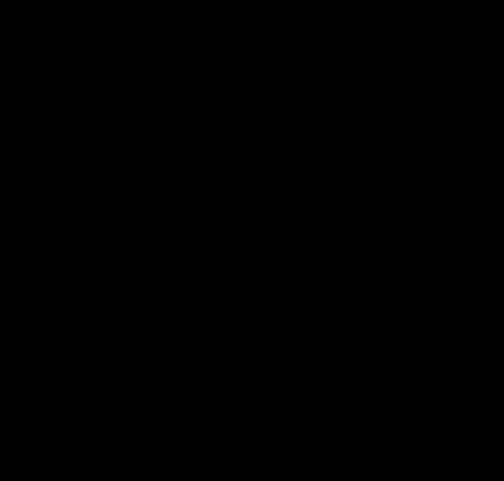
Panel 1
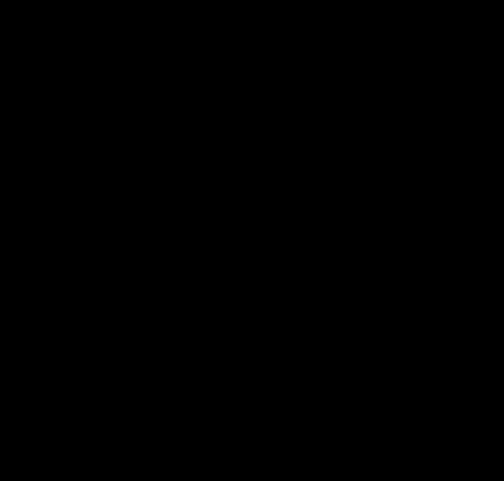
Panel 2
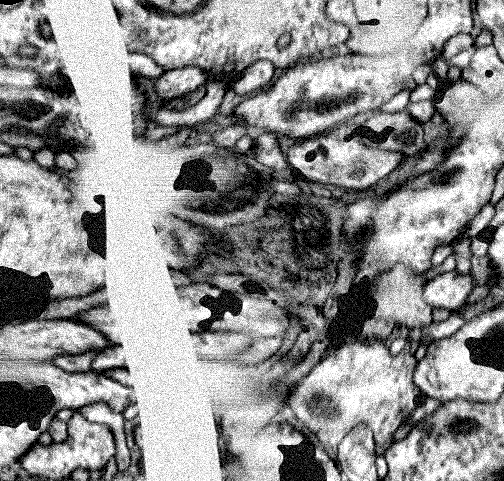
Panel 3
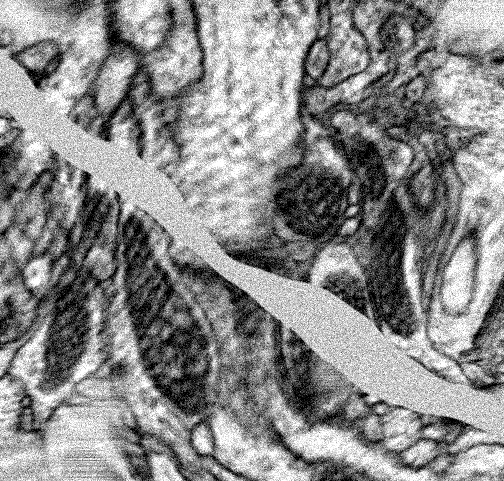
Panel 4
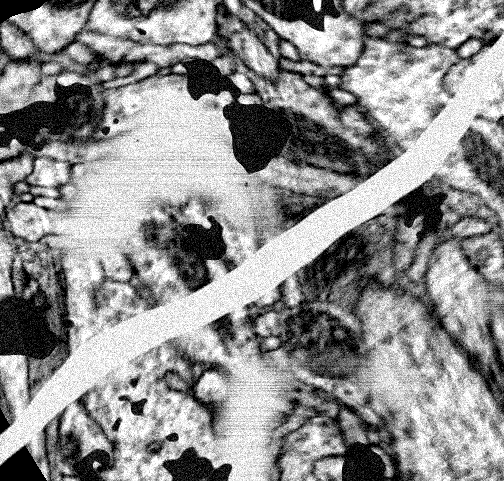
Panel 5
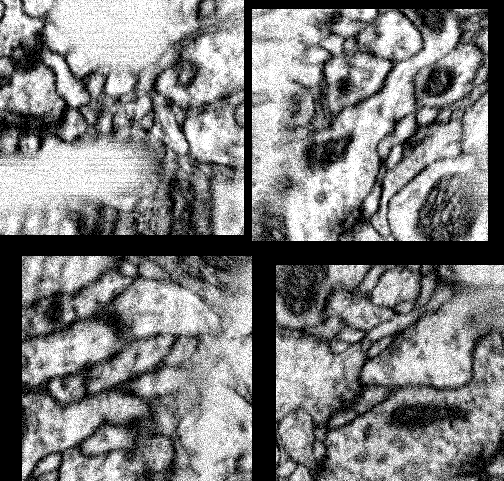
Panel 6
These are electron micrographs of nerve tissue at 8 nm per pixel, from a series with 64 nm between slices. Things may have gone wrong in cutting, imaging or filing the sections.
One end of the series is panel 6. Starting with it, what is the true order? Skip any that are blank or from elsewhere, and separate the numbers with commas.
6, 3, 5, 4

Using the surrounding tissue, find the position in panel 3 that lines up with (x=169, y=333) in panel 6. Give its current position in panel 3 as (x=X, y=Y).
(x=238, y=336)

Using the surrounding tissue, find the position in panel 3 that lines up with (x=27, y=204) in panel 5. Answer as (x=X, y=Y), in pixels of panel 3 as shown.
(x=469, y=25)

